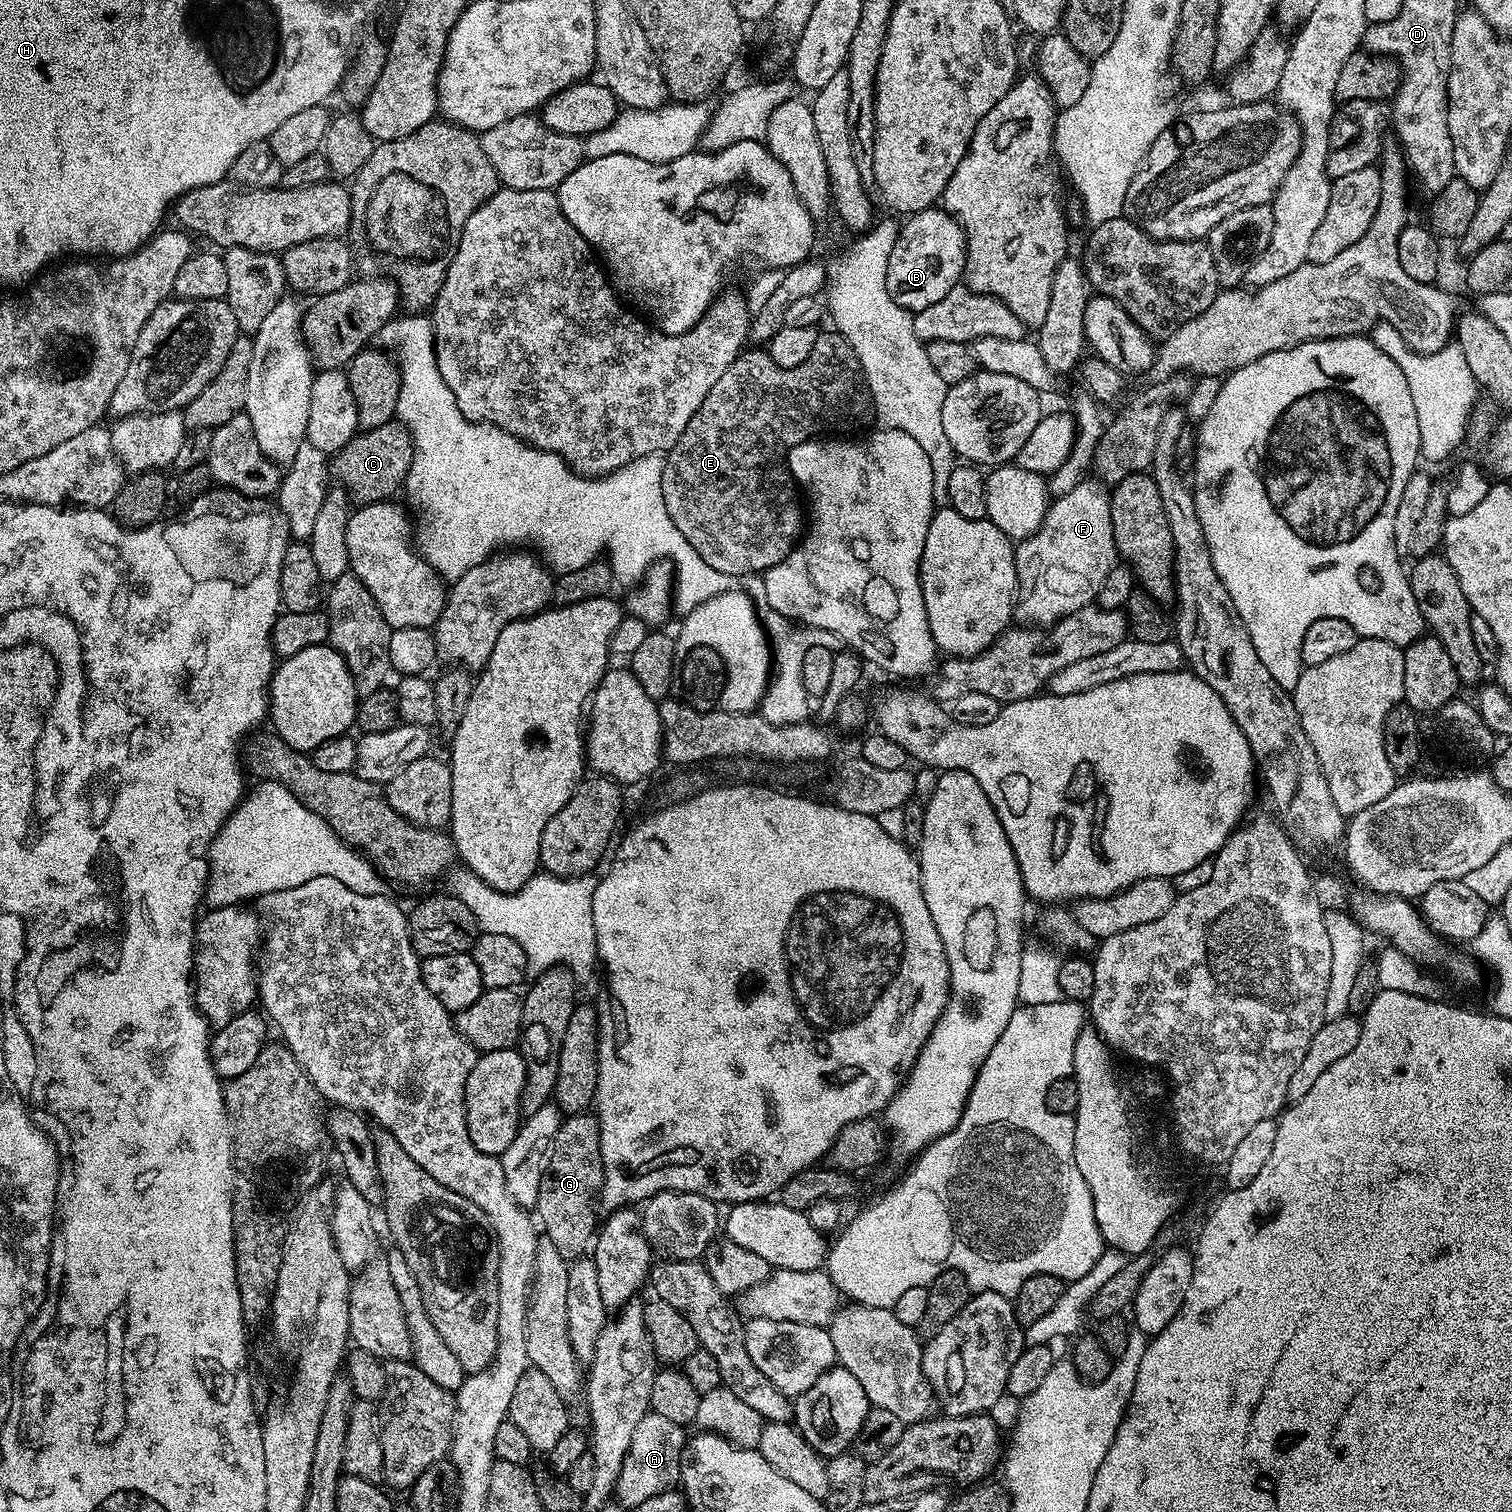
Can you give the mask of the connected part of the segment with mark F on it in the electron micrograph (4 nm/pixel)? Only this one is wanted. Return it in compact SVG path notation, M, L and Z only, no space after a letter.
M1087 478L1070 494L1053 499L1044 521L1034 534L1015 545L1016 603L1014 616L1028 626L1051 626L1064 616L1089 607L1095 601L1106 574L1116 567L1118 553L1114 542L1114 526L1110 522L1110 492L1099 479Z

